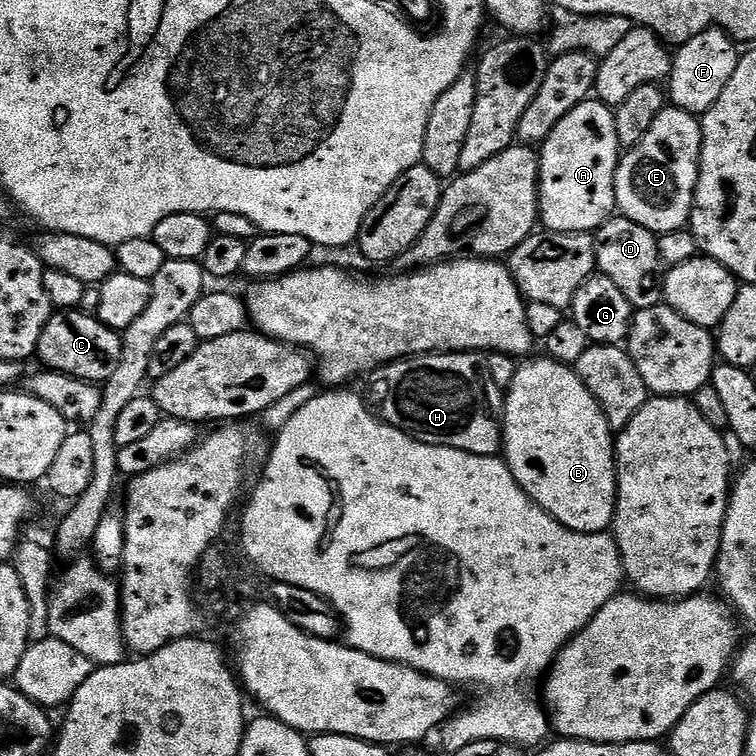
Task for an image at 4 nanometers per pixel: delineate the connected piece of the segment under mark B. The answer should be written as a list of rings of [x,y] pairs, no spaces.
[[[540,354],[537,360],[532,359],[525,359],[517,367],[514,382],[506,389],[506,395],[502,400],[502,459],[514,474],[518,486],[522,486],[524,493],[562,526],[566,526],[575,532],[608,532],[613,527],[616,519],[616,446],[614,430],[608,424],[606,414],[598,406],[594,394],[590,394],[590,390],[586,390],[586,386],[582,382],[582,378],[576,373],[575,367],[561,364],[557,360],[550,360],[544,354]]]

